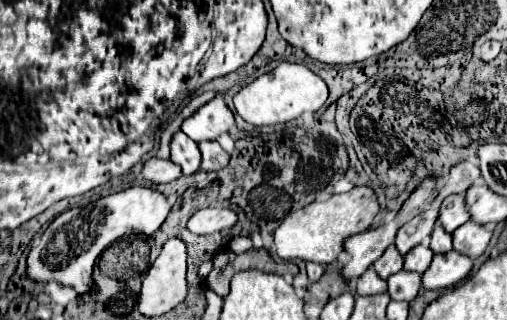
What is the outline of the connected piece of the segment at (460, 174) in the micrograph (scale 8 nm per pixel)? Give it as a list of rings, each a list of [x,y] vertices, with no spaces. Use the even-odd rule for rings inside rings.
[[[458,162],[456,166],[450,168],[450,174],[448,174],[448,180],[446,184],[438,190],[434,202],[440,204],[446,196],[450,194],[464,194],[474,182],[480,182],[480,168],[474,166],[472,162]]]

